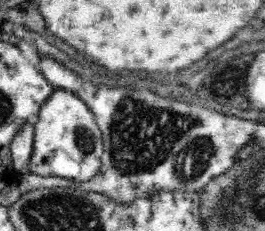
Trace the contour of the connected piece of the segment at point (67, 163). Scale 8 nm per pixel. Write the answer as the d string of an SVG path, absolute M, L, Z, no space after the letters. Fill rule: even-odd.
M56 88L53 96L45 102L33 129L35 137L32 172L44 177L60 177L74 183L87 183L100 174L105 141L94 113L90 112L88 105L79 96Z

